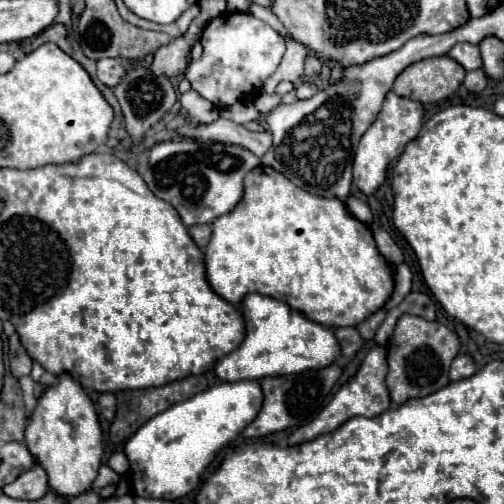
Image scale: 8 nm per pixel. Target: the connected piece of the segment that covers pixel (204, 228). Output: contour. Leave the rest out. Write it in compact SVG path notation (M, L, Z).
M194 225L194 227L190 227L190 235L198 243L198 247L204 249L208 245L208 241L210 241L212 227L210 225Z

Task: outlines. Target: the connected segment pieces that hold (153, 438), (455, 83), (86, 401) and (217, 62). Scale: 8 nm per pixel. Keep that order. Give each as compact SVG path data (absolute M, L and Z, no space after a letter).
M258 381L218 383L146 421L124 445L136 495L150 499L180 499L200 487L202 473L216 453L230 445L262 407Z
M430 57L406 67L394 81L394 93L420 103L436 103L450 97L464 81L466 71L454 59Z
M62 373L58 383L38 399L26 425L26 445L46 469L50 487L58 495L76 497L90 489L102 461L102 429L92 399L70 373Z
M222 13L212 19L200 39L204 53L198 61L190 61L184 77L192 89L218 109L230 107L234 101L256 97L264 81L276 71L286 51L284 37L264 21L250 13Z

